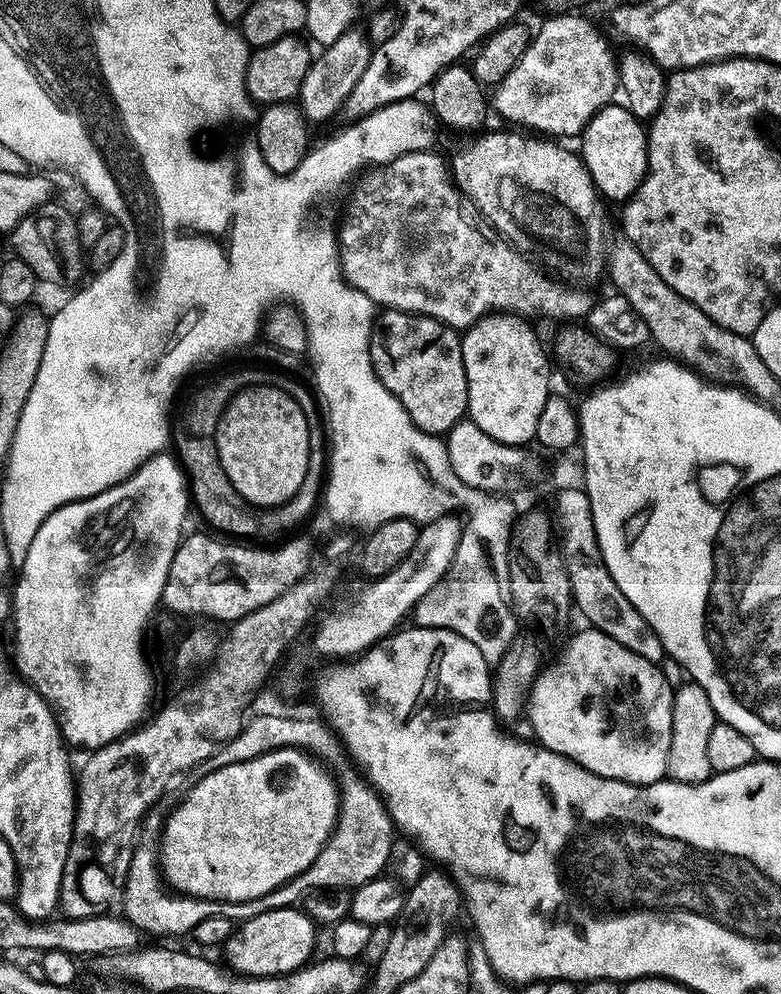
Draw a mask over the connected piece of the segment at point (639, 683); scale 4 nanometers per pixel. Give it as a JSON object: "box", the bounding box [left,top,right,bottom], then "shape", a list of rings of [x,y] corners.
{"box":[526,626,674,784],"shape":[[[591,626],[585,629],[565,646],[564,653],[552,665],[548,664],[537,675],[528,691],[526,720],[537,736],[539,747],[562,754],[602,778],[627,784],[653,784],[665,779],[674,685],[662,674],[659,664],[638,658],[634,650],[626,650],[610,634],[602,634]]]}

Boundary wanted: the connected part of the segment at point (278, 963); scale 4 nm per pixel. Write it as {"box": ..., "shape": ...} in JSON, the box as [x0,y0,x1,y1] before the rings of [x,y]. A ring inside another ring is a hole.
{"box":[222,907,318,976],"shape":[[[299,907],[266,910],[262,914],[251,916],[249,920],[243,921],[233,931],[232,937],[224,941],[222,960],[231,971],[238,972],[242,976],[281,976],[287,972],[296,972],[313,959],[312,951],[316,948],[316,932],[318,932],[316,923]]]}

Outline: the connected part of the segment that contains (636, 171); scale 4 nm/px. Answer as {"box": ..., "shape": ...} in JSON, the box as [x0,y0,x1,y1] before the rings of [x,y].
{"box":[578,103,648,201],"shape":[[[623,103],[607,104],[590,118],[578,143],[578,155],[601,197],[605,201],[629,200],[648,173],[648,134],[642,121]]]}

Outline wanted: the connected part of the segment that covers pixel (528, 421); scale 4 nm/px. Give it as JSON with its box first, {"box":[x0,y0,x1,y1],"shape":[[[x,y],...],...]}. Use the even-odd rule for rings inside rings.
{"box":[460,312,550,446],"shape":[[[489,312],[478,322],[474,322],[469,328],[463,329],[460,345],[462,346],[462,366],[466,366],[466,386],[468,387],[468,411],[467,419],[473,420],[478,426],[478,430],[486,430],[490,438],[494,438],[503,444],[515,444],[517,446],[528,446],[536,439],[535,427],[538,426],[538,418],[541,417],[542,408],[546,405],[546,400],[550,395],[548,389],[548,356],[544,353],[544,348],[540,345],[540,340],[536,337],[536,332],[531,328],[529,321],[523,316],[515,316],[513,312]]]}

